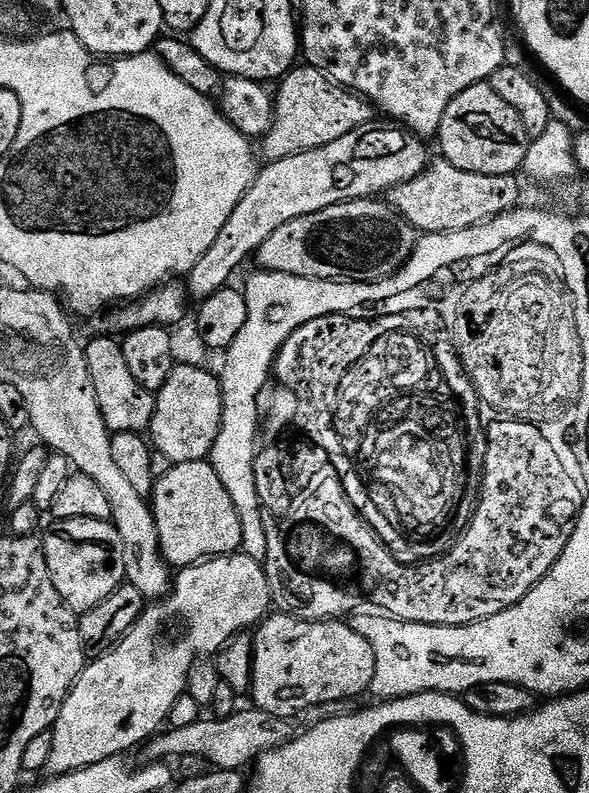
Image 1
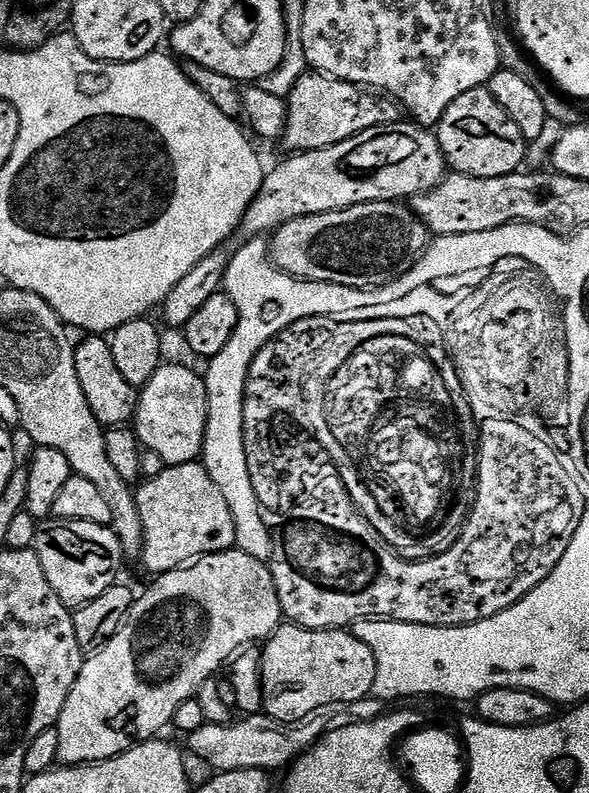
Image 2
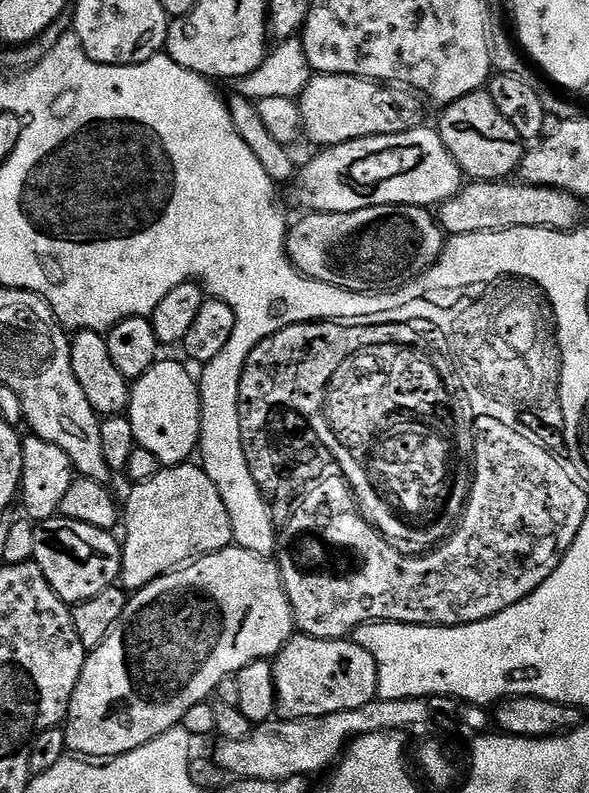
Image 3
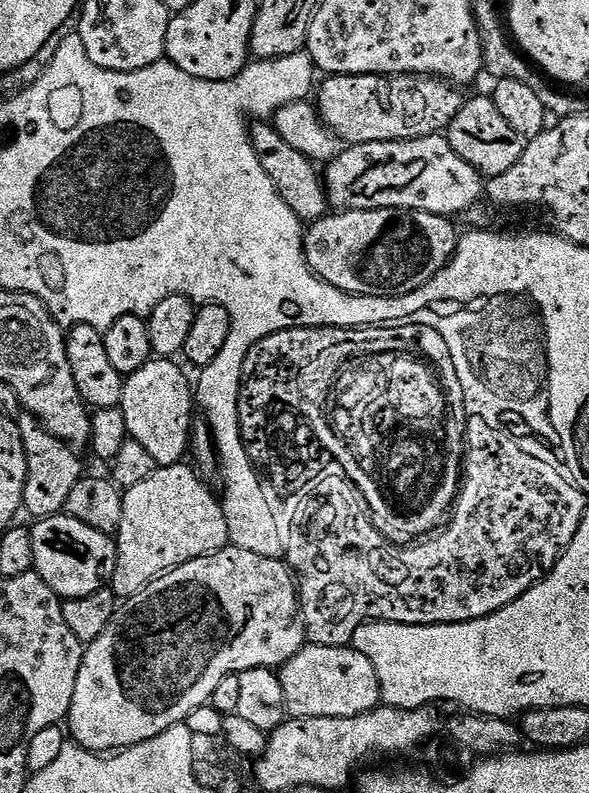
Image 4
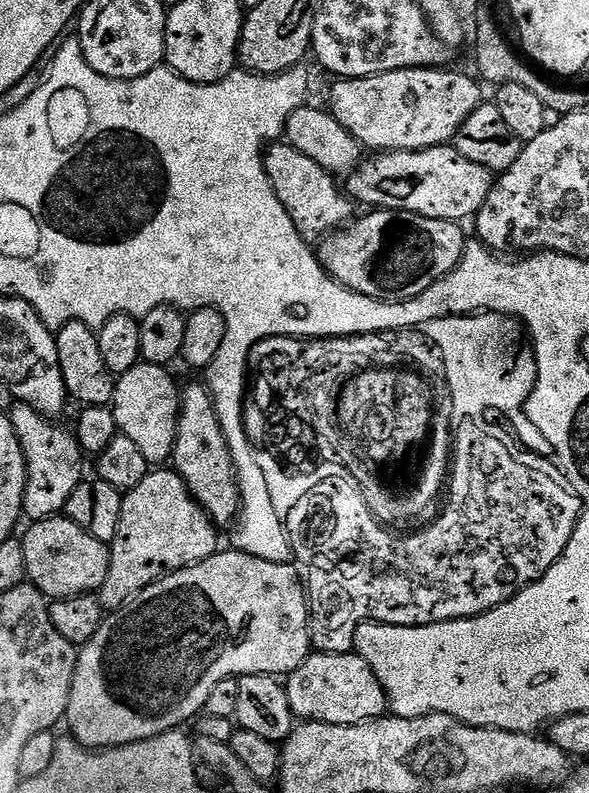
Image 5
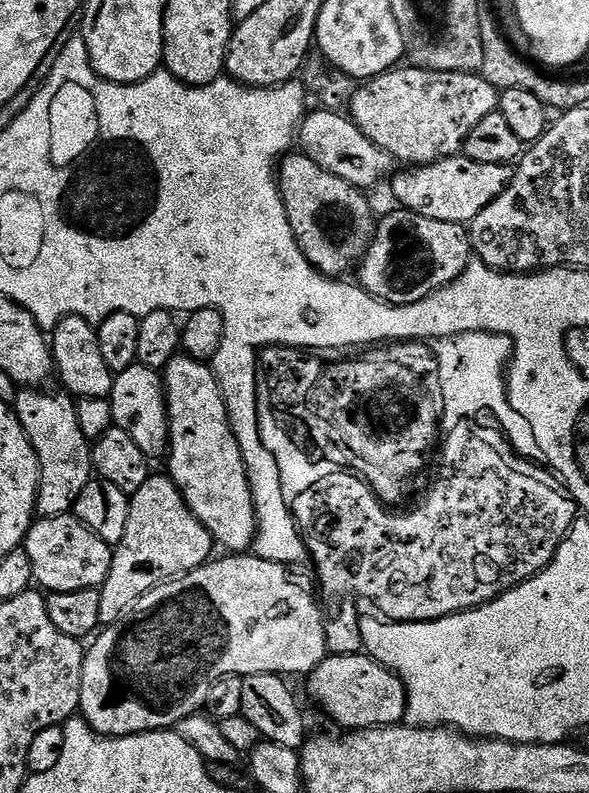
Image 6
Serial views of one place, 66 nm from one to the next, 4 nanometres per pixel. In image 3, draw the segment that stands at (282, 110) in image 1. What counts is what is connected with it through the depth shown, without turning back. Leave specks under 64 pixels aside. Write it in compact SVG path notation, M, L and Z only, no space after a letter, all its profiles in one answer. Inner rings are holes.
M329 72L313 75L298 97L303 135L324 148L358 138L402 134L419 128L425 123L424 100L416 89L402 84Z

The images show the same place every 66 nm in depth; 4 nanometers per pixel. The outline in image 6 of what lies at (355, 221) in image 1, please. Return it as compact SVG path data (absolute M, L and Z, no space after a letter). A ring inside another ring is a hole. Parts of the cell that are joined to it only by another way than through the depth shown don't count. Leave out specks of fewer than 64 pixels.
M407 210L395 211L389 216L379 217L372 243L358 265L358 284L359 287L365 288L370 296L377 296L388 304L413 304L434 294L442 286L454 282L454 278L463 274L474 256L472 237L469 229L463 224L438 222L438 218L426 218L422 214Z

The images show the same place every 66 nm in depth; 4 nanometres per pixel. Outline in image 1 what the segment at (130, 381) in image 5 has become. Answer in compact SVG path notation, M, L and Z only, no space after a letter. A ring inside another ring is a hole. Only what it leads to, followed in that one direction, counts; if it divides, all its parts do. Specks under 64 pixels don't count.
M177 363L166 386L155 393L156 409L150 429L150 443L155 451L166 454L173 464L208 460L222 426L222 390L217 373L195 368L192 364Z

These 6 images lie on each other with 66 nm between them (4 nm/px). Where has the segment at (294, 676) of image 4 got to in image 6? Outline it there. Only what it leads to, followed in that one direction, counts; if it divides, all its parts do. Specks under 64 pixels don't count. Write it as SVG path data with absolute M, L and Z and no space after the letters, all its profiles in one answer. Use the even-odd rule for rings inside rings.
M329 654L323 662L309 672L306 677L308 692L312 700L333 720L341 724L344 730L359 730L361 728L389 728L392 724L399 724L403 721L408 705L408 695L404 684L390 670L383 668L377 660L373 660L367 654L355 656L337 656Z

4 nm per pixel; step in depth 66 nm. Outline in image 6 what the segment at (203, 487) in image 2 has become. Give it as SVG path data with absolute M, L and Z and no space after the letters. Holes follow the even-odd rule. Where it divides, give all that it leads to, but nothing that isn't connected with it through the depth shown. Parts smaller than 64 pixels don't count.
M167 474L149 475L142 490L138 490L128 501L130 515L126 517L126 531L122 542L114 546L110 574L106 574L100 585L100 623L107 626L121 620L150 590L177 576L184 576L207 564L213 555L214 541L211 534L194 518L190 506L182 498L178 486Z

